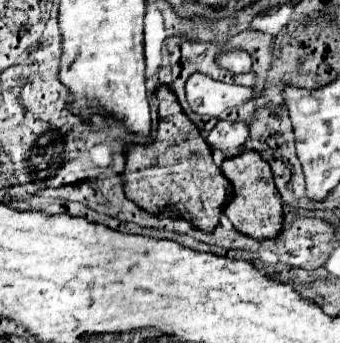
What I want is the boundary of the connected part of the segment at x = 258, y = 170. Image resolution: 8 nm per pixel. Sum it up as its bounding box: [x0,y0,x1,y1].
[222,149,284,239]

